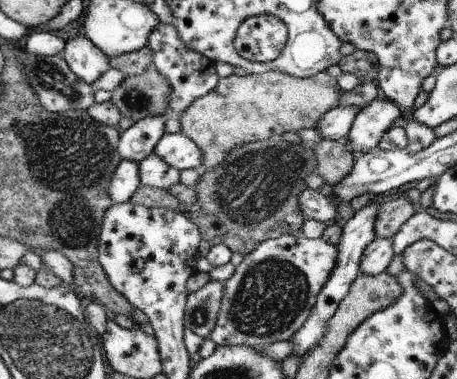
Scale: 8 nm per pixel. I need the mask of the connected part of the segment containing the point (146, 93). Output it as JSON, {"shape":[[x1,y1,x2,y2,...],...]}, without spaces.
{"shape":[[148,67,138,76,126,76,112,92,110,101,114,102,122,117,130,117,137,122,150,116,164,116,166,106,169,106,170,93,172,85,169,81,157,69]]}

